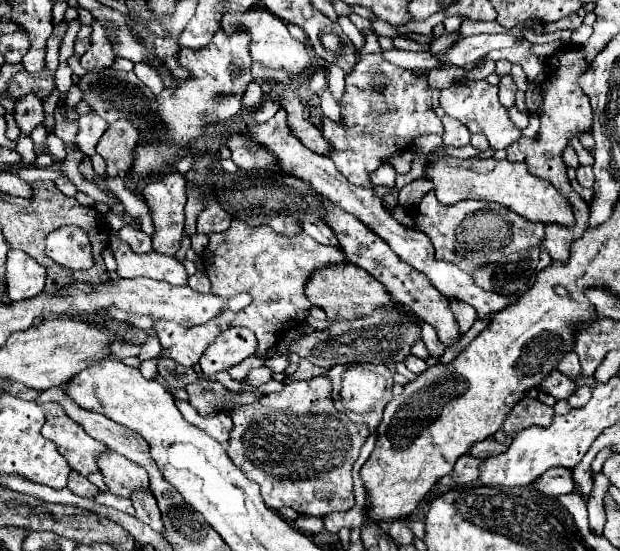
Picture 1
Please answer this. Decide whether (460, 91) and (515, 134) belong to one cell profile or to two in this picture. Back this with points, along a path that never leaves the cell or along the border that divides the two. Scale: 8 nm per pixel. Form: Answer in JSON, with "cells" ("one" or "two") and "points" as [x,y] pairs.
{"cells":"one","points":[[460,106],[478,107],[504,136]]}

